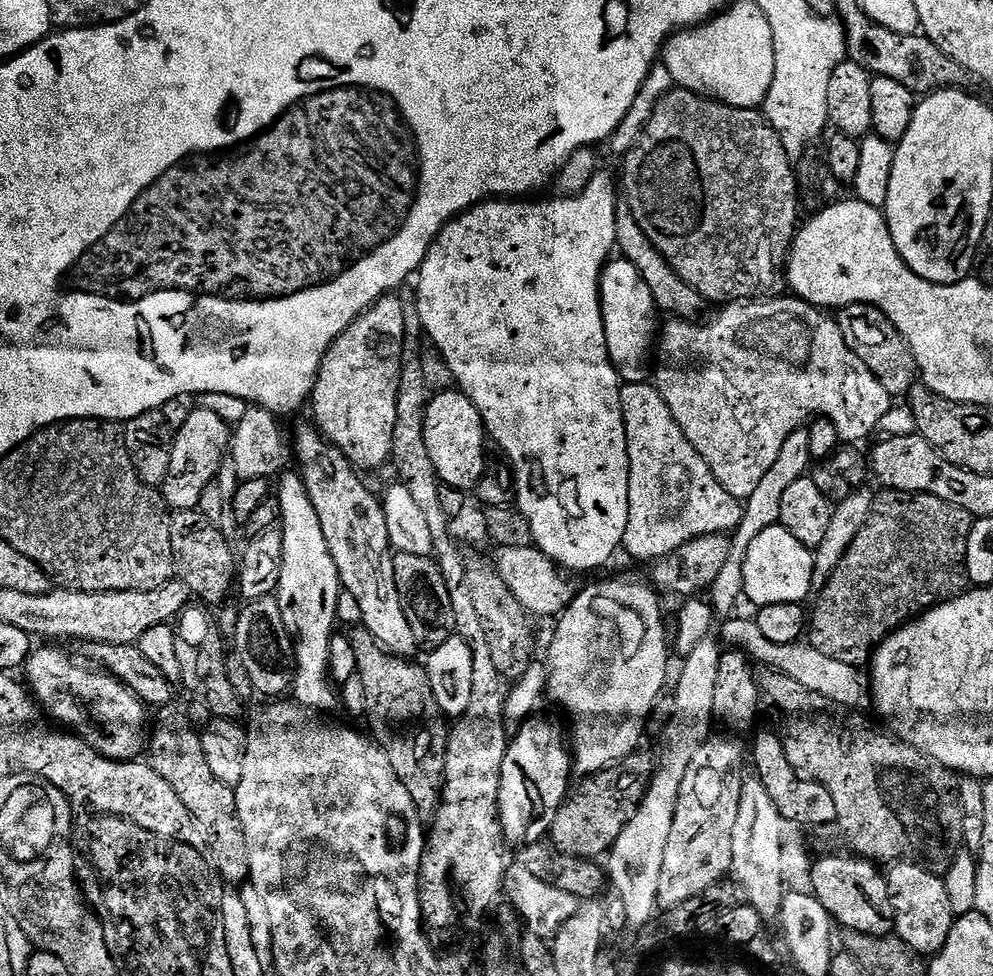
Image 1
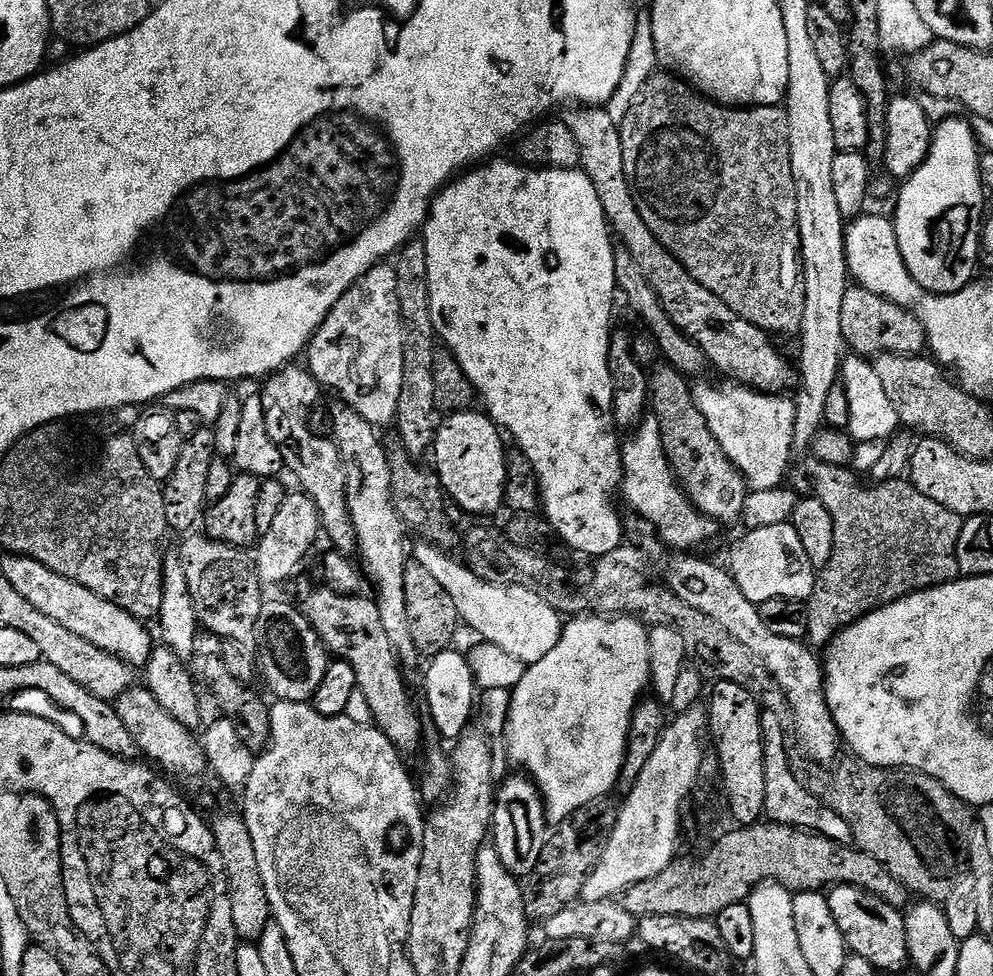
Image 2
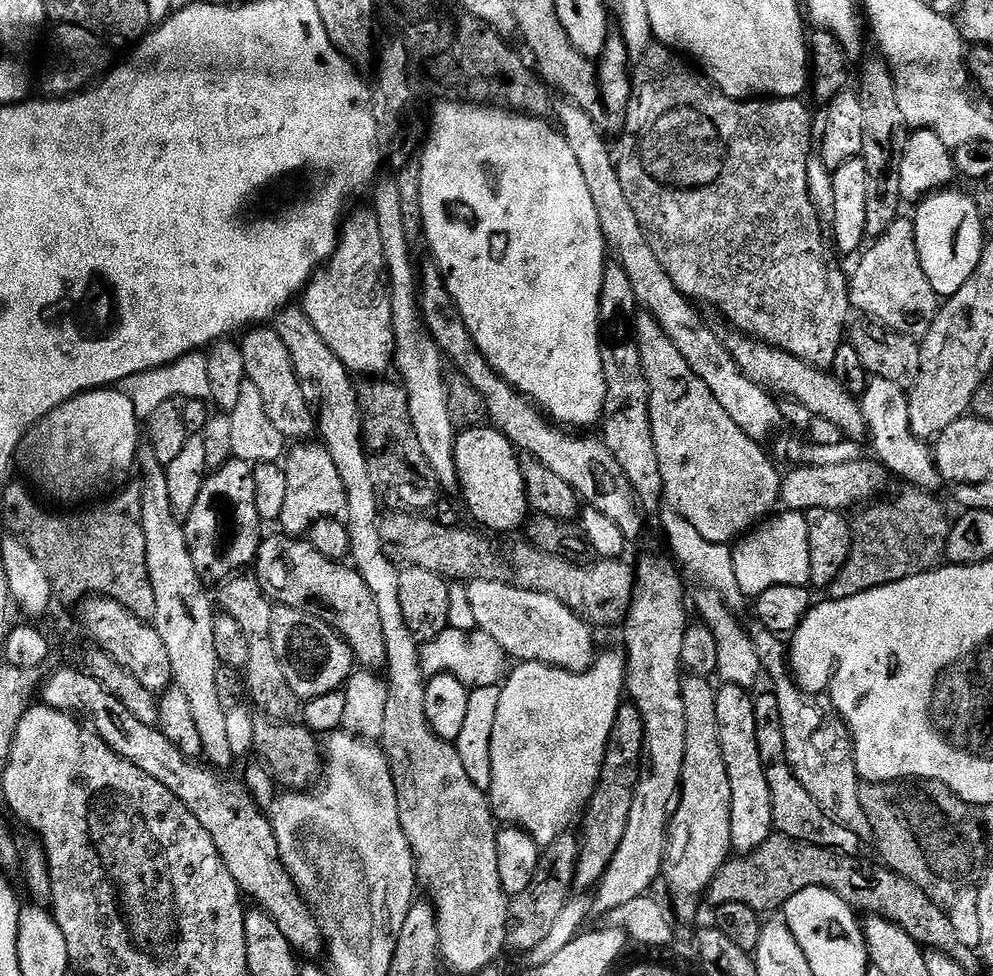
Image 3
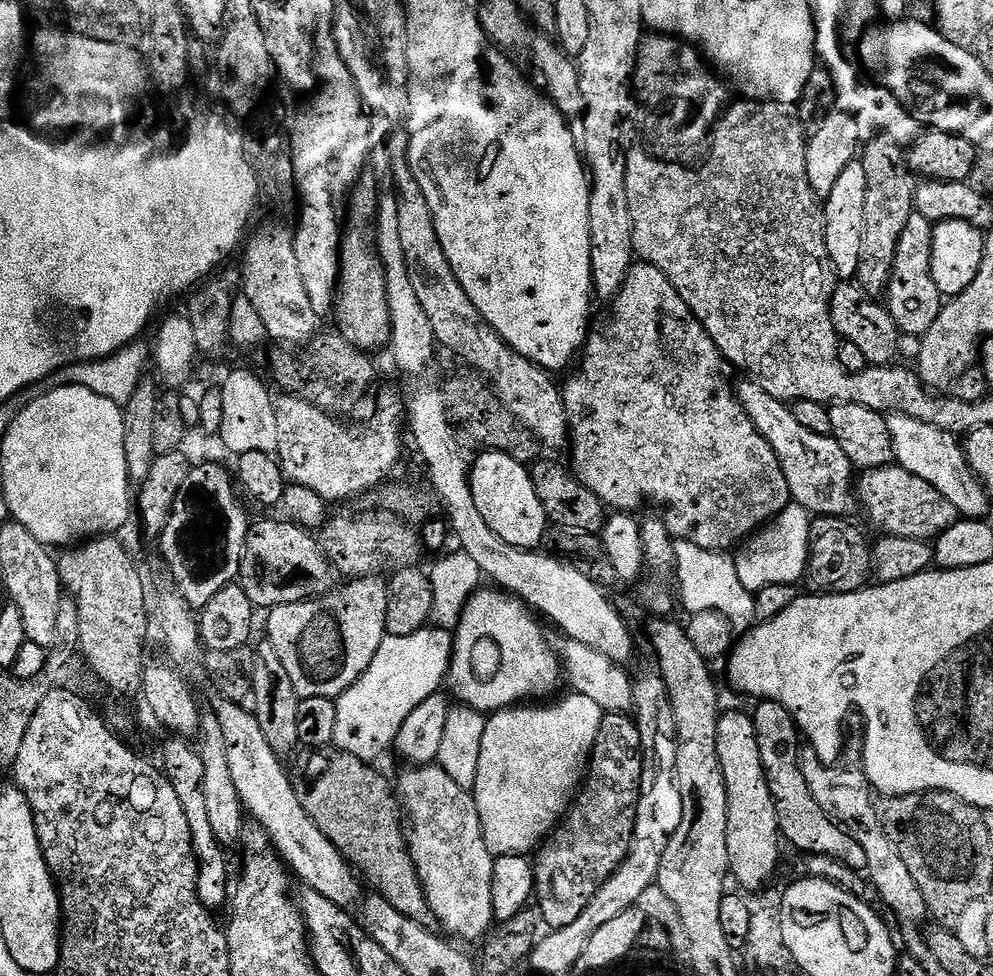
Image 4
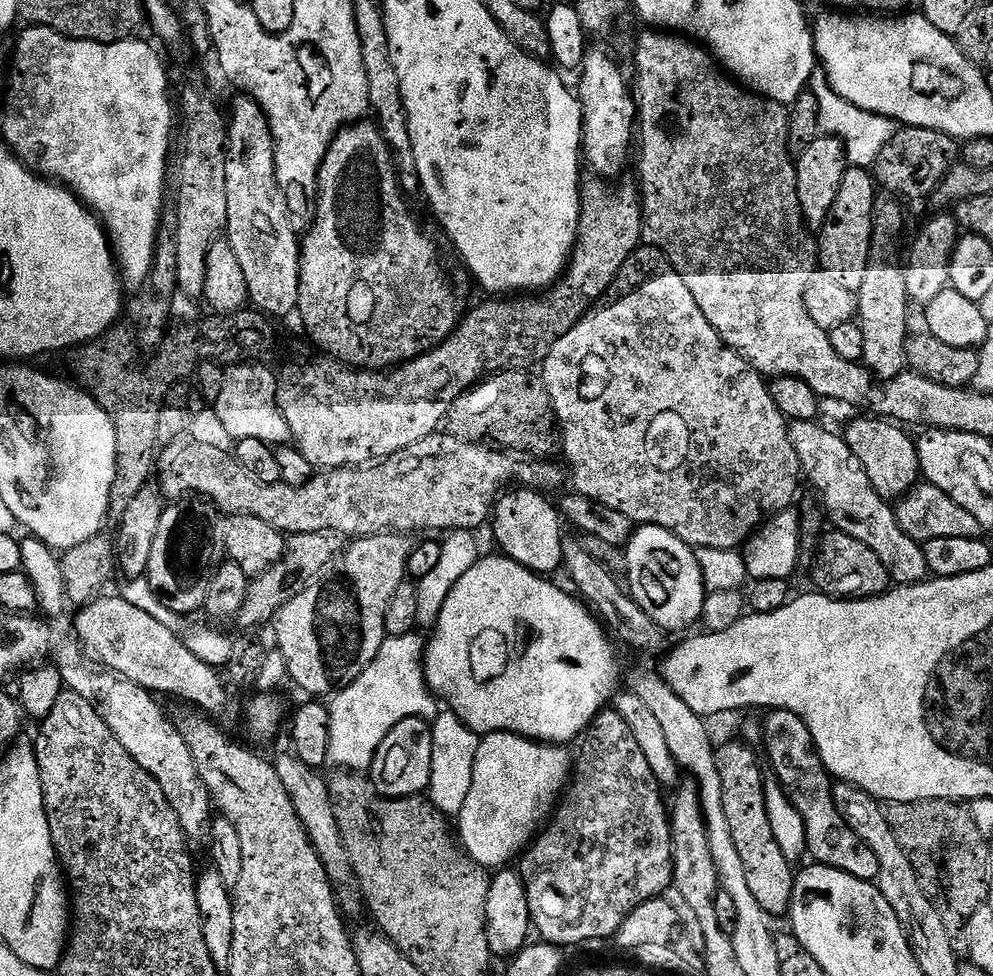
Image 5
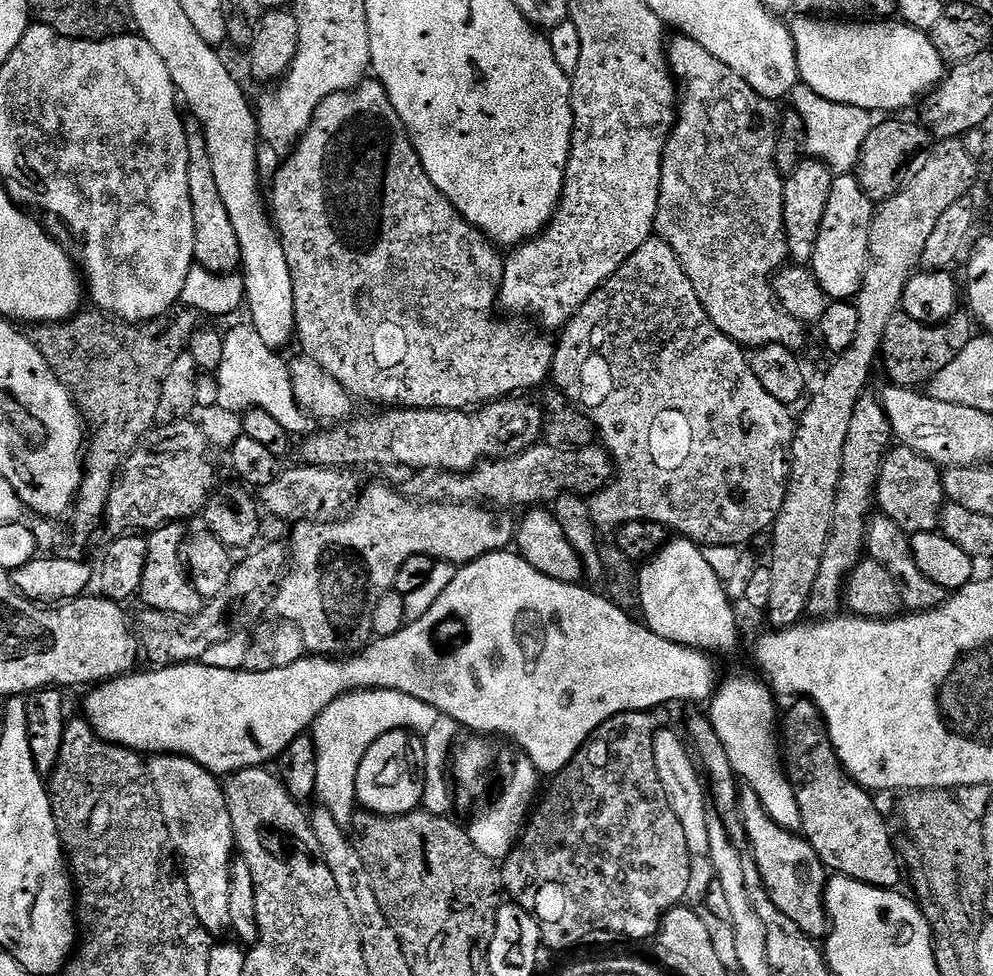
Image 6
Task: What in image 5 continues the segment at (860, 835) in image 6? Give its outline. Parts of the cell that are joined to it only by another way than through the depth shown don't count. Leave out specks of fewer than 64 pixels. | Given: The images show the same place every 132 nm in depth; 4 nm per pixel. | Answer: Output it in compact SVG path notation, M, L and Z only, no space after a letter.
M781 708L769 711L765 716L768 717L762 725L762 743L768 755L767 767L805 820L807 855L815 863L837 868L859 880L875 881L880 875L878 854L874 854L867 842L860 840L842 818L832 796L833 777L828 775L822 758L816 753L816 743L810 730L806 730L806 722L802 722L798 714Z

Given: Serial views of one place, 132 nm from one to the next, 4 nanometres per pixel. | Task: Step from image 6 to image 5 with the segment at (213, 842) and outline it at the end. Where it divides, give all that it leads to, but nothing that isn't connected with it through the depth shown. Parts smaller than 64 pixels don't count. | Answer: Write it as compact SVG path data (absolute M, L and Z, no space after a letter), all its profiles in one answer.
M75 641L58 644L54 656L55 652L54 663L62 674L65 687L80 698L86 698L126 752L152 775L158 786L162 786L162 794L166 794L174 814L178 814L185 837L193 845L204 844L209 839L209 827L214 819L214 801L198 774L190 748L186 746L175 723L169 716L167 718L156 702L157 697L116 673L94 667Z

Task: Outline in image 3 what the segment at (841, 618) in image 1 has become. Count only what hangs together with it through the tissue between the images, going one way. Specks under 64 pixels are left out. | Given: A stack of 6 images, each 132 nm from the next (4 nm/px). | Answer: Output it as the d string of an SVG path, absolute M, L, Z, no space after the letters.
M904 486L897 496L890 496L869 503L861 511L865 512L851 521L852 550L846 566L830 586L831 599L845 600L918 574L935 572L945 563L952 524L936 496L913 486Z

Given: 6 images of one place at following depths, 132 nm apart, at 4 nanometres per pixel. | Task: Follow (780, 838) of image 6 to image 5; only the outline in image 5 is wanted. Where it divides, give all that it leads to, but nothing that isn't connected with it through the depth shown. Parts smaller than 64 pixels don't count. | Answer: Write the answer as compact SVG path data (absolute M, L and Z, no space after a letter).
M728 740L715 749L718 778L722 778L722 806L726 810L726 822L730 822L734 846L738 846L738 854L742 854L742 866L746 866L750 894L754 894L758 906L762 906L769 917L776 918L792 907L794 868L778 848L770 830L764 797L765 769L762 764L760 769L753 745L740 740Z

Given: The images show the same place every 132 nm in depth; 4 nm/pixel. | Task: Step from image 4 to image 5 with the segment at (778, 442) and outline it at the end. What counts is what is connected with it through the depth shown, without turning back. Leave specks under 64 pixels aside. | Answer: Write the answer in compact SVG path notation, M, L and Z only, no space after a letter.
M810 420L791 421L788 433L798 454L803 479L807 483L809 480L820 491L824 508L832 519L831 527L850 538L858 538L862 546L870 546L870 550L878 554L882 566L886 566L889 581L893 585L925 583L930 573L924 545L902 530L895 507L883 500L874 486L870 486L870 478L866 478L866 470L862 470L862 462L858 462L854 450L850 450L847 439L843 435L835 436L830 429L823 428L820 422Z

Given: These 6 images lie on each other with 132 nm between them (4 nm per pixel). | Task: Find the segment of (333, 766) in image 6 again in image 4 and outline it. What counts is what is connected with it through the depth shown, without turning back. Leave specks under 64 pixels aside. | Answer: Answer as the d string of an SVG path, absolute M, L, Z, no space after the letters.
M425 626L412 636L385 635L368 669L341 696L335 697L338 710L335 747L369 762L376 762L387 748L389 751L396 743L402 722L414 714L414 706L422 706L426 698L437 695L445 687L448 668L452 665L453 643L451 631L433 626Z

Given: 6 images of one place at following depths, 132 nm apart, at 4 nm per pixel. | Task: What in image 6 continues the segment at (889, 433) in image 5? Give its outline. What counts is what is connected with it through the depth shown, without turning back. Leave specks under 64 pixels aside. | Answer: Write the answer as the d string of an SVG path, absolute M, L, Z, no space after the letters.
M893 447L880 461L875 503L882 515L898 522L904 532L915 534L937 531L940 527L940 514L946 503L941 469L912 448Z

